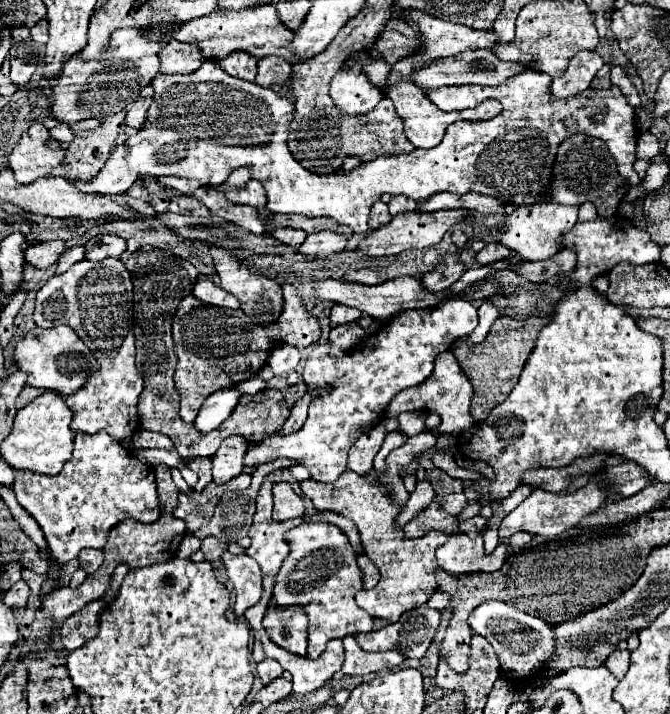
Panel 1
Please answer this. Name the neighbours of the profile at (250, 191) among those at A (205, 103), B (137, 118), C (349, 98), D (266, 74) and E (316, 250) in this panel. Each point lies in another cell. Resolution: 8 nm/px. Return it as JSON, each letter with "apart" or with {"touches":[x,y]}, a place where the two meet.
{"A":{"touches":[263,191]},"B":"apart","C":"apart","D":"apart","E":"apart"}

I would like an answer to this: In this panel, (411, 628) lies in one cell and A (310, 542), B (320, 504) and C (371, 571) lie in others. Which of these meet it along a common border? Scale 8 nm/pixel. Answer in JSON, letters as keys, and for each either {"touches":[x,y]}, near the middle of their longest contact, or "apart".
{"A":{"touches":[363,632]},"B":{"touches":[406,611]},"C":"apart"}

